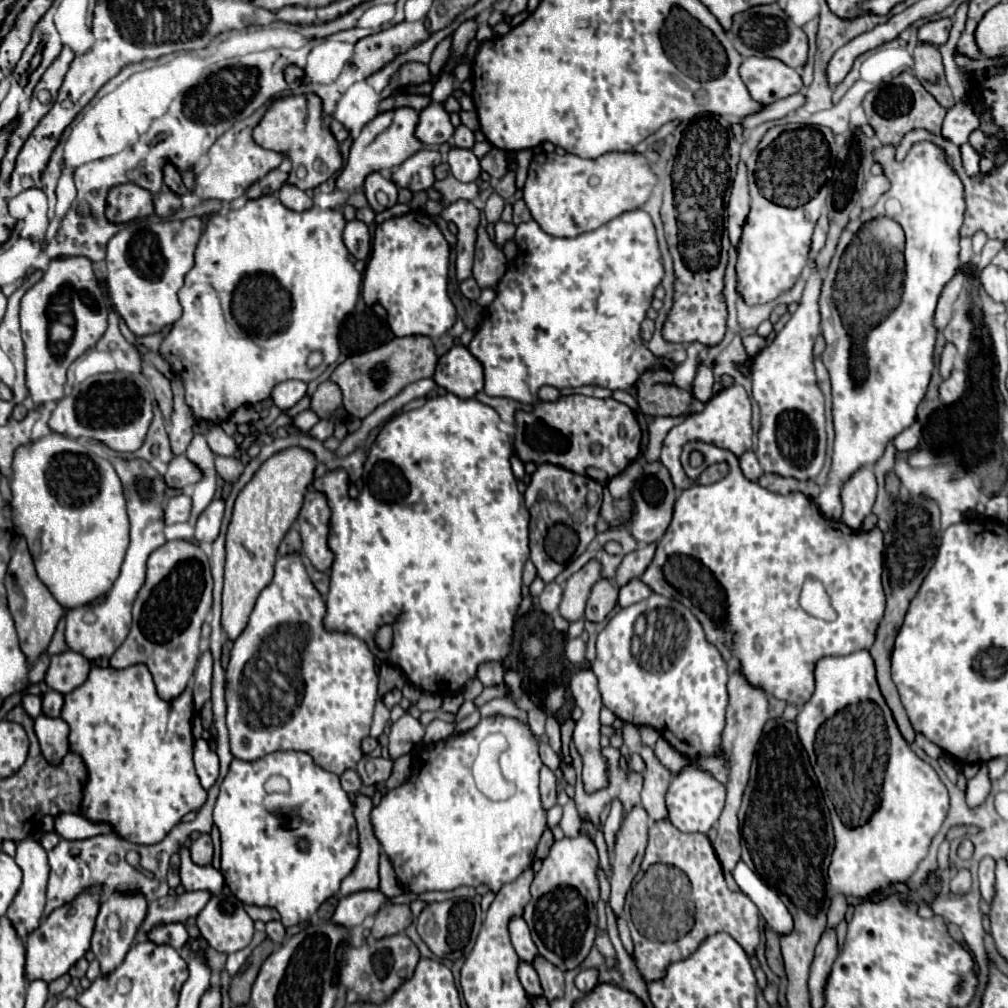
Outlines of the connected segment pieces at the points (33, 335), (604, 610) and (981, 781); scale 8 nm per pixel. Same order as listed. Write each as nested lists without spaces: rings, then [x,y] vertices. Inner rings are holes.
[[[83,256],[67,258],[67,260],[55,260],[51,262],[49,270],[43,274],[41,282],[37,282],[21,300],[21,332],[23,332],[23,342],[25,342],[25,386],[29,390],[29,396],[33,398],[35,408],[39,408],[45,402],[51,400],[61,400],[63,398],[63,384],[65,384],[65,370],[67,366],[85,354],[89,348],[97,344],[97,340],[103,336],[107,328],[107,304],[105,298],[101,296],[99,282],[93,272],[91,260]],[[53,324],[63,324],[71,330],[69,338],[55,340],[53,338]]]
[[[601,578],[591,588],[591,596],[585,608],[585,618],[591,622],[603,622],[605,616],[615,608],[615,604],[617,604],[617,588],[609,580]]]
[[[983,762],[981,768],[979,768],[979,772],[967,782],[967,792],[965,794],[967,794],[969,806],[979,806],[987,798],[989,790],[991,790],[989,770],[987,770],[987,764]]]

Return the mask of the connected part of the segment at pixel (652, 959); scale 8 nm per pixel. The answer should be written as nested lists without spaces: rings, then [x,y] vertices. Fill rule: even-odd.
[[[669,820],[653,822],[649,846],[641,870],[633,880],[631,896],[631,920],[637,928],[631,934],[635,944],[633,960],[647,982],[661,980],[671,962],[685,960],[701,942],[717,932],[727,932],[743,946],[743,950],[755,954],[759,944],[757,906],[745,894],[735,894],[727,888],[713,846],[701,832],[685,834]],[[661,896],[671,898],[663,900]]]

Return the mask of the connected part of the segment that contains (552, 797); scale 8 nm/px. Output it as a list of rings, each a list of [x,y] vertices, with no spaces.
[[[543,766],[541,768],[541,786],[539,786],[539,792],[541,792],[541,804],[545,810],[553,808],[555,802],[557,802],[557,784],[555,784],[555,774]]]

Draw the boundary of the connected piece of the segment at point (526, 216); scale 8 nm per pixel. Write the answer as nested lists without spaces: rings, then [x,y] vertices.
[[[523,200],[516,201],[513,205],[512,222],[515,225],[519,225],[522,222],[527,222],[531,218],[531,214],[525,205],[525,202]]]

